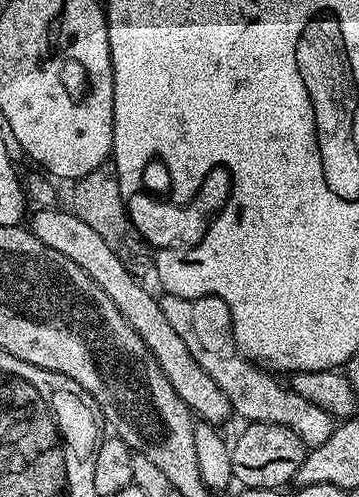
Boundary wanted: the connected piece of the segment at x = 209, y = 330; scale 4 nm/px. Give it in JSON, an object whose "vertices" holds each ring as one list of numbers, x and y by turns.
{"vertices":[[169,295,161,298,162,310,168,324,176,331,176,335,180,335,184,347,188,347,188,351,192,351,192,359,196,359,196,363,200,363,200,367,204,367,204,371,208,371,208,375,212,375,212,380,216,383,216,387,220,387,220,391,224,391,224,395,228,395,228,403,231,410,235,414,238,413,243,417,243,422,268,423,269,425,283,425,292,431,296,431,296,435,300,435,300,439,305,443,307,450,320,447,320,443,328,440,328,435,332,435,336,424,335,418,331,417,328,411,324,411,324,407,316,407,316,403,308,403,308,399,296,395,296,391,292,391,285,384,282,385,277,376,273,372,259,369,253,365,247,357,243,357,234,346,234,333,230,330,230,312,228,311,228,303,224,303,224,299,219,297,171,297]]}

